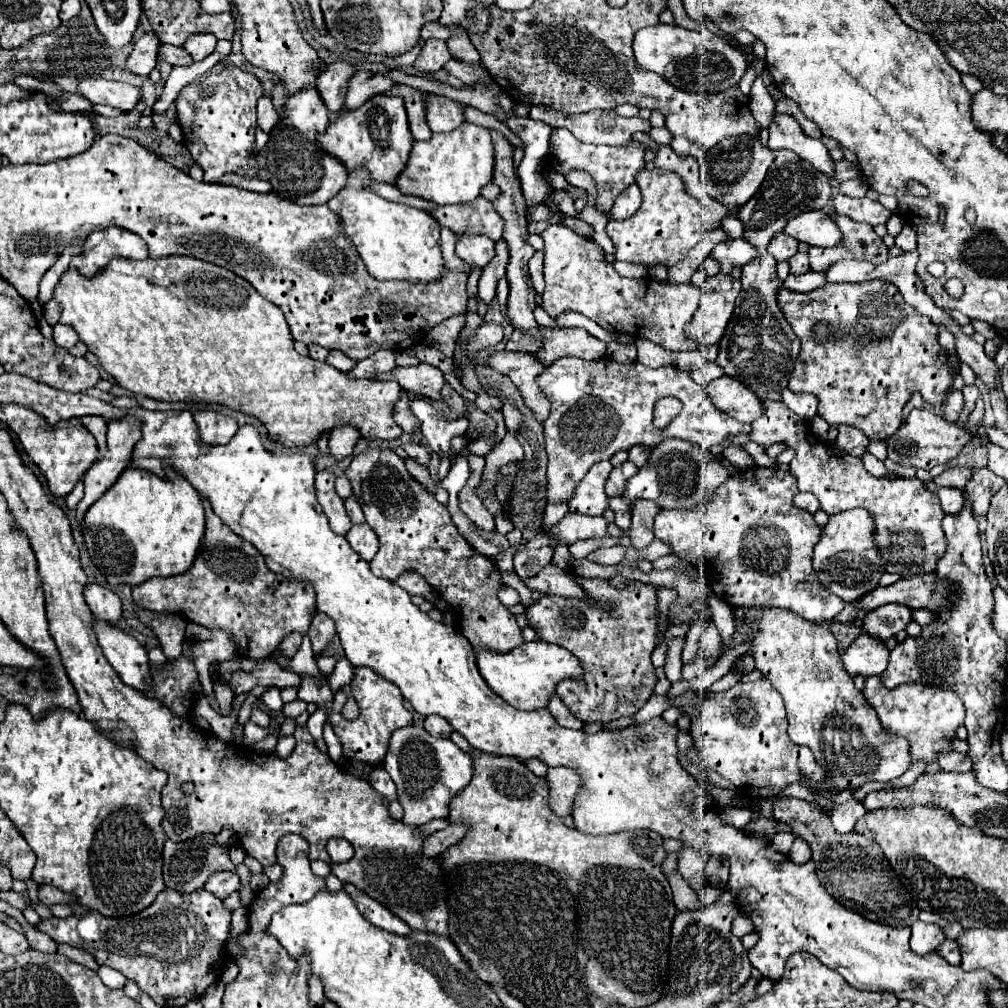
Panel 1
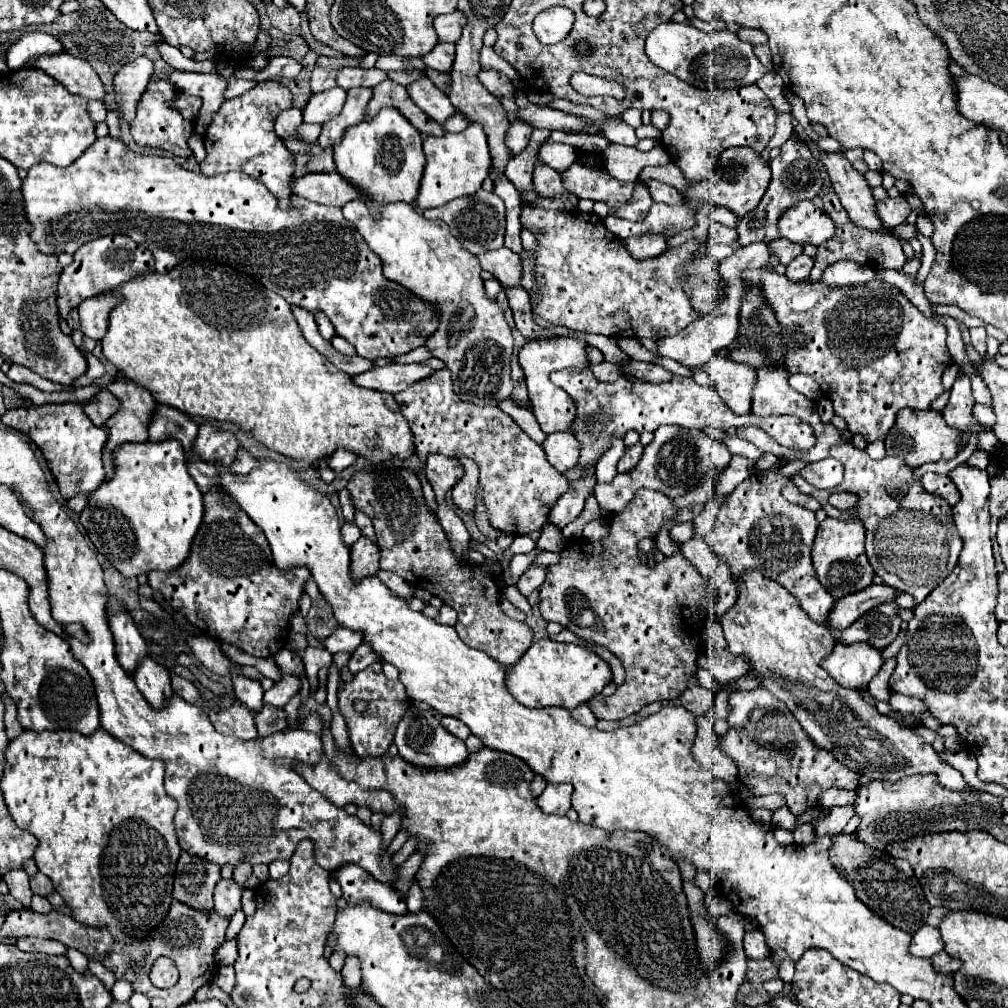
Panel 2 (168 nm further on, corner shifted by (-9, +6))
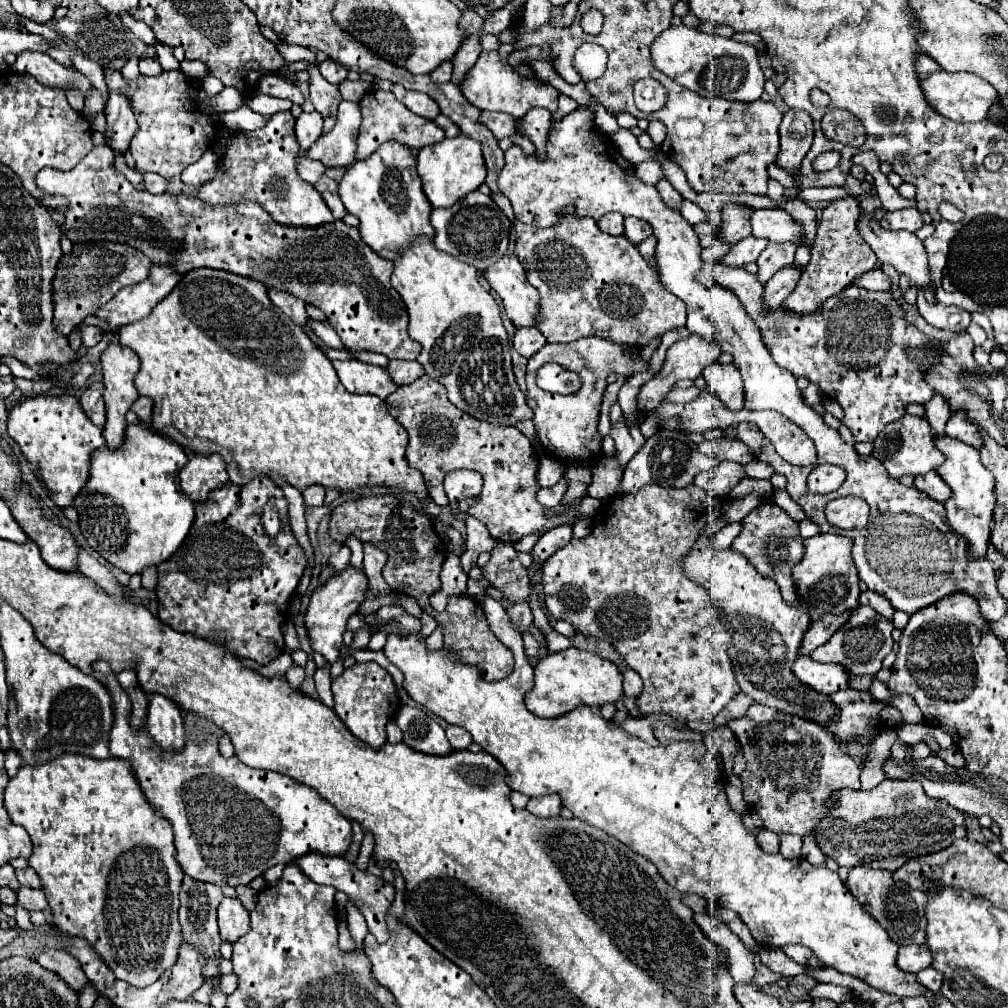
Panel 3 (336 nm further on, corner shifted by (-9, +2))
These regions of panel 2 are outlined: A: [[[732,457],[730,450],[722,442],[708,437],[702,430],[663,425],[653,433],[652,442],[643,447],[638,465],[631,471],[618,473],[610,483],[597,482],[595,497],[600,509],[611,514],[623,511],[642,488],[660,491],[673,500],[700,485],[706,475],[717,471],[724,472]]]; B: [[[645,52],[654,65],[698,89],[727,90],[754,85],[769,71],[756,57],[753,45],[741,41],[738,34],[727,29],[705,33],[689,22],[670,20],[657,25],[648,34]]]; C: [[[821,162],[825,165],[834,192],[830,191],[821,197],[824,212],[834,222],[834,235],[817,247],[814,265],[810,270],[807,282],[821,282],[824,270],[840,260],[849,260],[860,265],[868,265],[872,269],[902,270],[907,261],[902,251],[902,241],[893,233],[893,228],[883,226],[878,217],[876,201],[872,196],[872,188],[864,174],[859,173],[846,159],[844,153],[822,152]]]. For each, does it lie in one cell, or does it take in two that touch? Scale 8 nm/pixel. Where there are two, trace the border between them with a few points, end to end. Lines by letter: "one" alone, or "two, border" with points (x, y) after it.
A: one
B: one
C: two, border (835, 191), (847, 216), (855, 224), (871, 231), (886, 231), (896, 237)

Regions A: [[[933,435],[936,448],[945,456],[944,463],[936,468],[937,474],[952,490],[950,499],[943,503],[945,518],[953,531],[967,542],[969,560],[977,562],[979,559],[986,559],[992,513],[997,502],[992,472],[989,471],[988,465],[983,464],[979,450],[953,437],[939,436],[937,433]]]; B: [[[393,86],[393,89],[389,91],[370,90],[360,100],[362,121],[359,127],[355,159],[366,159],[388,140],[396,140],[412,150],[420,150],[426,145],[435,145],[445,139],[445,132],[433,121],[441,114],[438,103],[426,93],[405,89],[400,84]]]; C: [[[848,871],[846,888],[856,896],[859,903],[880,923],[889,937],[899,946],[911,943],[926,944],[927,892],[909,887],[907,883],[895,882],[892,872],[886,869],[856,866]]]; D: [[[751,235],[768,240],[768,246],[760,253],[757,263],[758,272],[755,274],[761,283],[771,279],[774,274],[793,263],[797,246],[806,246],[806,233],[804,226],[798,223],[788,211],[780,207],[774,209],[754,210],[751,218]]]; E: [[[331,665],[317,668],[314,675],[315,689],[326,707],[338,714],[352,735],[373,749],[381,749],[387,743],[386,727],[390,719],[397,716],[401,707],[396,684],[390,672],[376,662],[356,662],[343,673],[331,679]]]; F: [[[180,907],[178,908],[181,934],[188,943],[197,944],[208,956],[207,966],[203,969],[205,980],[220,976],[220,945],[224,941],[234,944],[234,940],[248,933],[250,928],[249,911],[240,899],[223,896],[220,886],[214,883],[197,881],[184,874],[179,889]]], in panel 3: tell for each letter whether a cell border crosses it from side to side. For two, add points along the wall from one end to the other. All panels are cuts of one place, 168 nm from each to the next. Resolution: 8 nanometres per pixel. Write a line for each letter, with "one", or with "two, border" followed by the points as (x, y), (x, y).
A: one
B: two, border (391, 89), (391, 92), (413, 112), (432, 120)
C: one
D: two, border (768, 242), (792, 242), (796, 246)
E: two, border (332, 680), (330, 682), (330, 692), (333, 708)
F: two, border (223, 896), (216, 908), (218, 931), (223, 940)

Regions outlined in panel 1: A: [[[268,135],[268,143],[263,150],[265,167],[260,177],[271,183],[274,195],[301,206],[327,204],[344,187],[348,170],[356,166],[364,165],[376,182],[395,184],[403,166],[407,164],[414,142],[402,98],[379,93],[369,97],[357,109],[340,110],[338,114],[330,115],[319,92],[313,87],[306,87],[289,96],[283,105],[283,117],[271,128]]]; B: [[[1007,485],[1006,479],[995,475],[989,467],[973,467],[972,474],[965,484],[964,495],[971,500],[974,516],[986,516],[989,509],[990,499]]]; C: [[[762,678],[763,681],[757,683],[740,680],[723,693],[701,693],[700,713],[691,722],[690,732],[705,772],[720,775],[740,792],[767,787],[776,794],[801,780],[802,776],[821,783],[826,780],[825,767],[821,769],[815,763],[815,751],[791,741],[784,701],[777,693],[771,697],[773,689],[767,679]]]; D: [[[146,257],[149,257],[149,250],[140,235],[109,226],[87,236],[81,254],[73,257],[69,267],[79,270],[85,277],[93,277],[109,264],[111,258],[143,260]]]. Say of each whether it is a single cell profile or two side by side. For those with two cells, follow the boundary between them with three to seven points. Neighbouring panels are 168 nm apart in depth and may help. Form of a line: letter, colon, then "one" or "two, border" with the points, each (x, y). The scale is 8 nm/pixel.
A: two, border (331, 115), (322, 131), (316, 136), (316, 140), (347, 170)
B: one
C: one
D: one

